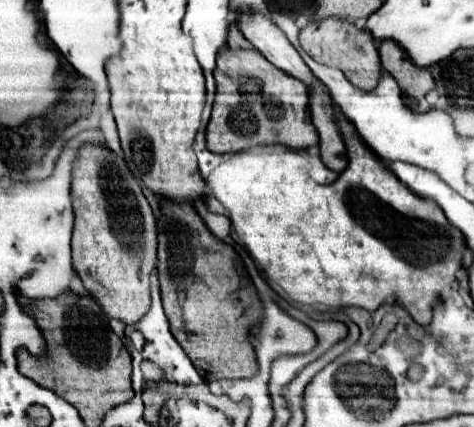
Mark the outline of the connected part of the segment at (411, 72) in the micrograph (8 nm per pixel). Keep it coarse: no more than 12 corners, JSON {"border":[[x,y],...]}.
{"border":[[382,40],[382,66],[402,86],[406,106],[432,108],[424,88],[430,72],[402,46]]}

